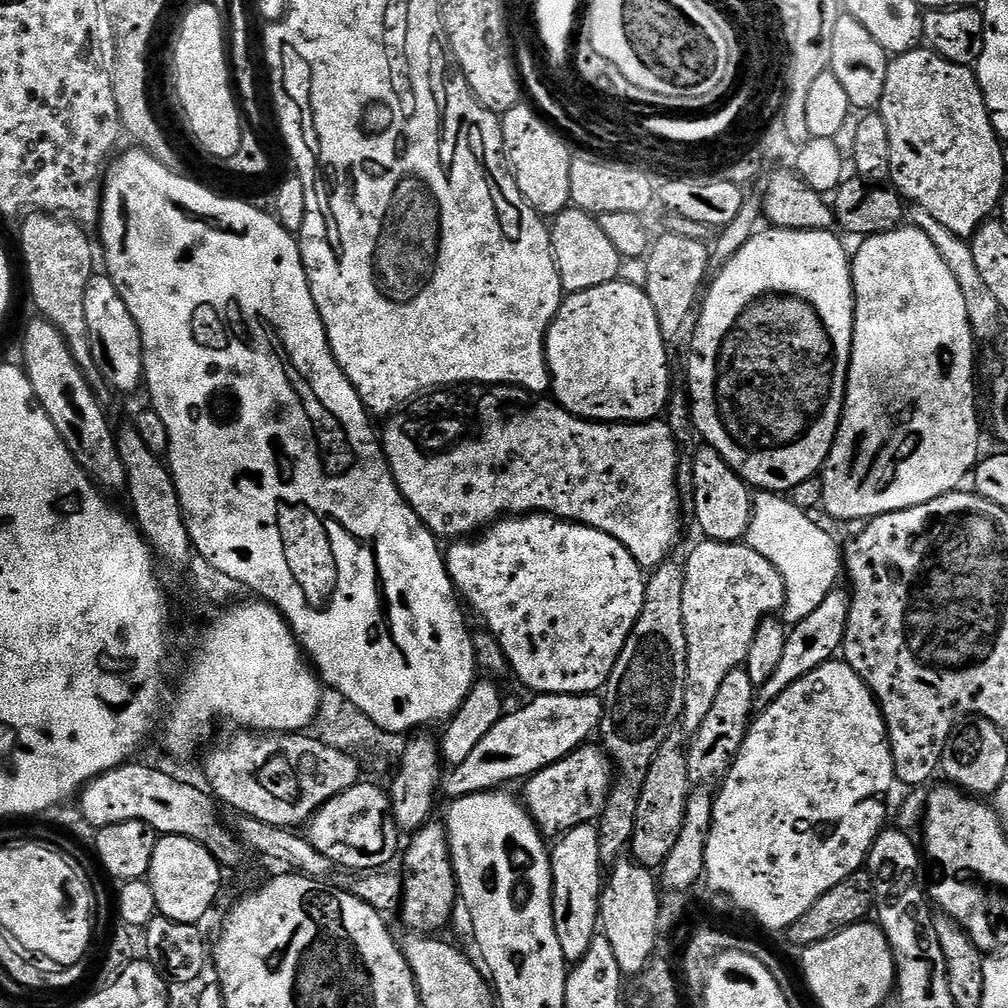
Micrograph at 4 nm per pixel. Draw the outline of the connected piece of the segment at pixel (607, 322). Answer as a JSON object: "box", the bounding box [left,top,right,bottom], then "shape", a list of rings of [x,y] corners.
{"box":[546,279,670,422],"shape":[[[614,279],[602,286],[594,286],[590,290],[573,292],[565,295],[558,314],[553,318],[552,325],[548,328],[546,341],[546,355],[548,358],[548,372],[552,376],[550,392],[555,403],[565,408],[567,412],[573,412],[575,416],[581,416],[583,420],[595,420],[597,422],[647,422],[657,419],[668,407],[668,393],[670,391],[670,379],[668,380],[668,350],[662,330],[659,329],[657,315],[654,314],[653,303],[647,297],[645,289],[638,286],[630,286],[626,282]]]}

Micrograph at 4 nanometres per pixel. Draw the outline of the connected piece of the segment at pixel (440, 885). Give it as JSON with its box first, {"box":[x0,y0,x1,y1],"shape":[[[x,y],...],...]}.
{"box":[398,822,458,934],"shape":[[[429,822],[417,830],[411,840],[412,845],[403,849],[399,861],[402,899],[398,913],[404,919],[405,929],[417,934],[440,934],[447,926],[452,911],[458,908],[456,871],[452,869],[452,855],[448,852],[448,834],[443,823]]]}

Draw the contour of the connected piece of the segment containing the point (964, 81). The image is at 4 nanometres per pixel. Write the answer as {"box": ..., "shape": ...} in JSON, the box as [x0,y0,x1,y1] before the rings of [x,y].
{"box":[878,46,1004,238],"shape":[[[927,46],[901,52],[888,65],[886,86],[878,105],[890,138],[891,187],[909,205],[917,204],[942,222],[950,234],[970,238],[999,209],[1004,188],[1004,148],[996,135],[980,83],[971,67],[955,64]]]}

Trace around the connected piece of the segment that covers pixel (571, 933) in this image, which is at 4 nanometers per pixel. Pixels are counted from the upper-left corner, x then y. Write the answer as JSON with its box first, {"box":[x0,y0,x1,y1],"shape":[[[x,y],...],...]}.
{"box":[550,823,602,962],"shape":[[[595,823],[579,824],[578,827],[559,837],[550,848],[554,930],[558,930],[558,942],[562,942],[562,954],[569,962],[581,960],[588,952],[590,942],[598,934],[602,891],[599,833],[599,827]]]}

